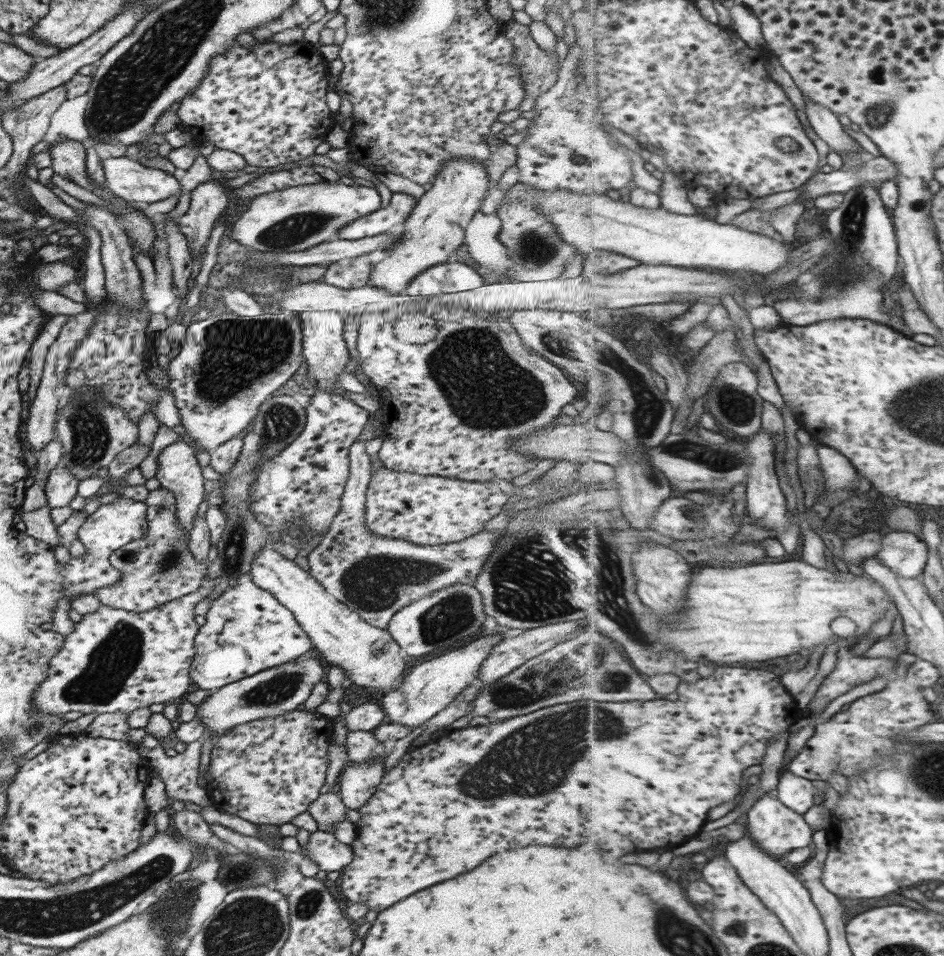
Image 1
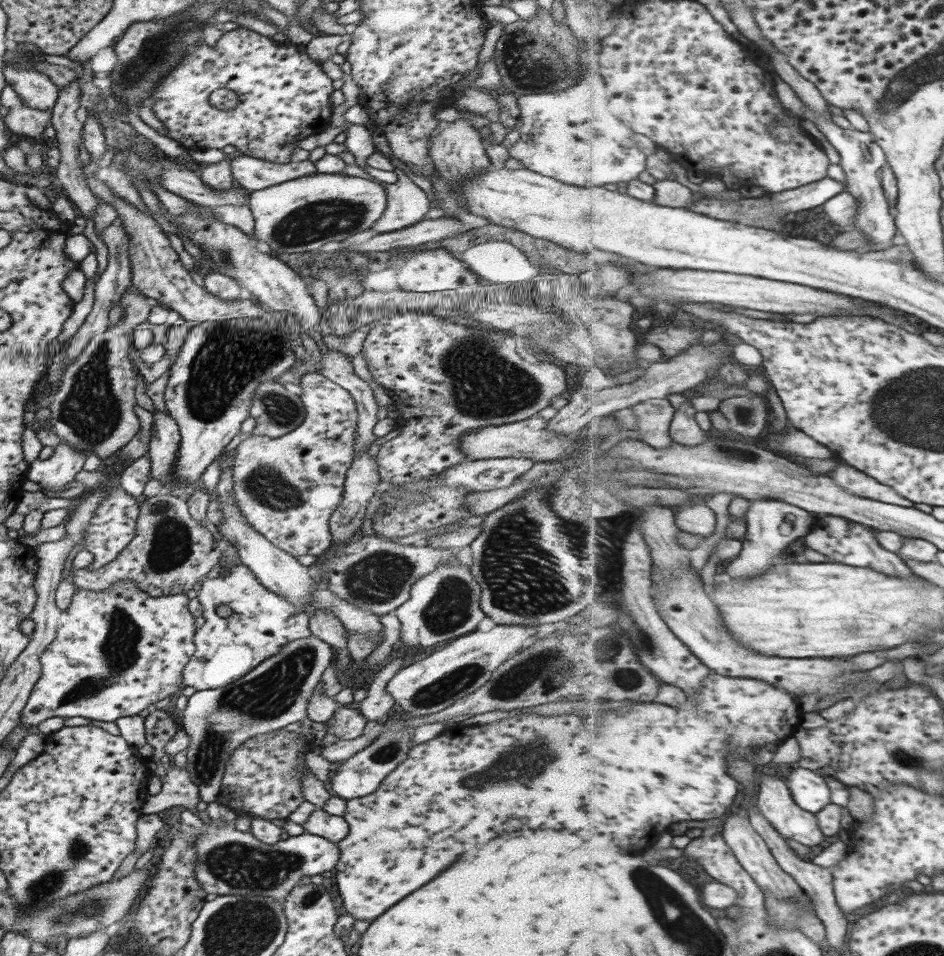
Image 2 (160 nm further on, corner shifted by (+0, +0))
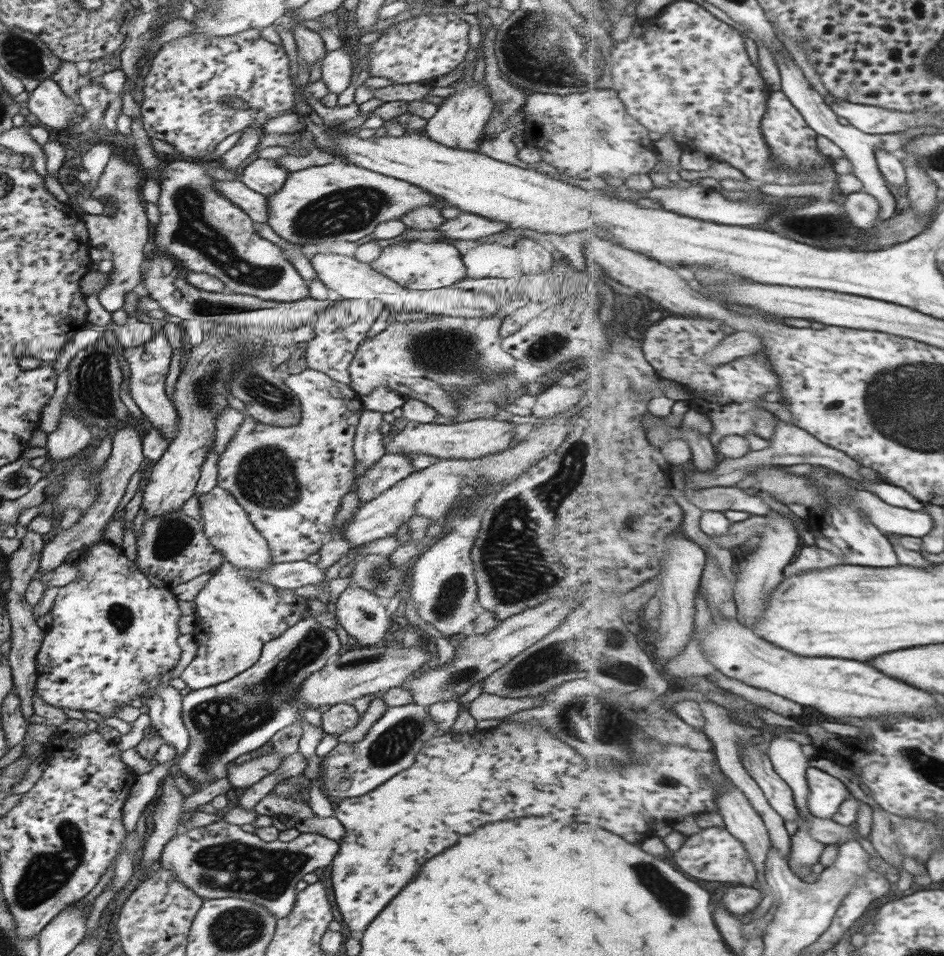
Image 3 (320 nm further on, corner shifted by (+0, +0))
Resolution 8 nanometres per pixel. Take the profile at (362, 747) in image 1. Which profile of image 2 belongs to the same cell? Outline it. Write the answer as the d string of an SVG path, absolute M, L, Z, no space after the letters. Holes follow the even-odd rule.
M355 704L348 707L339 706L325 722L327 734L333 734L341 740L351 740L361 735L365 726L365 717Z

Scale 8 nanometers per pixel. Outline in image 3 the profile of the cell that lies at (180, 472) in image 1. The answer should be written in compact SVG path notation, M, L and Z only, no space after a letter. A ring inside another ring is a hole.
M155 331L151 338L143 344L123 349L122 357L128 362L128 378L130 378L128 392L130 393L131 400L135 402L142 412L142 416L148 419L151 426L160 432L162 439L169 442L171 440L171 432L176 428L177 415L172 402L167 399L163 389L164 378L171 360L171 346L169 346L167 338L165 338L161 331Z

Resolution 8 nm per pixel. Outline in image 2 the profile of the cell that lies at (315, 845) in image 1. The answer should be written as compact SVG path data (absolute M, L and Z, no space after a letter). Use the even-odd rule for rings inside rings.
M213 801L207 804L205 813L208 823L205 832L194 840L192 873L198 886L206 893L219 896L234 894L283 902L299 884L299 878L331 870L339 858L340 850L336 843L321 836L303 832L284 840L279 839L275 844L265 844L249 831L241 832L233 827L236 813L230 808Z

